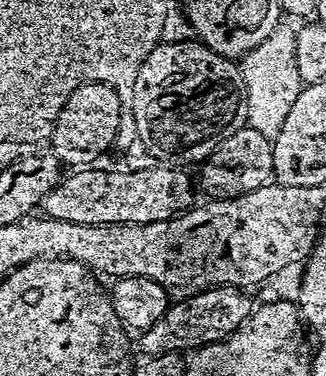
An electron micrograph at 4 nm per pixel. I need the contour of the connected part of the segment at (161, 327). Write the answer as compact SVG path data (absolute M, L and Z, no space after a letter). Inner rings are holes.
M210 287L207 291L189 294L181 303L173 302L163 317L139 332L140 347L145 356L160 355L165 351L187 352L197 345L216 342L231 331L236 331L254 310L254 302L247 290L238 287Z

